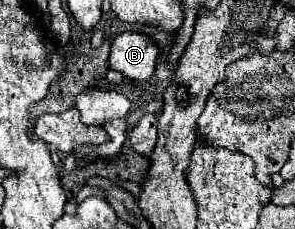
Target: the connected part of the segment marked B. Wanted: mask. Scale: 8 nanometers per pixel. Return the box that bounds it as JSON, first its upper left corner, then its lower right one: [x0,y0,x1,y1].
[108,31,158,81]

